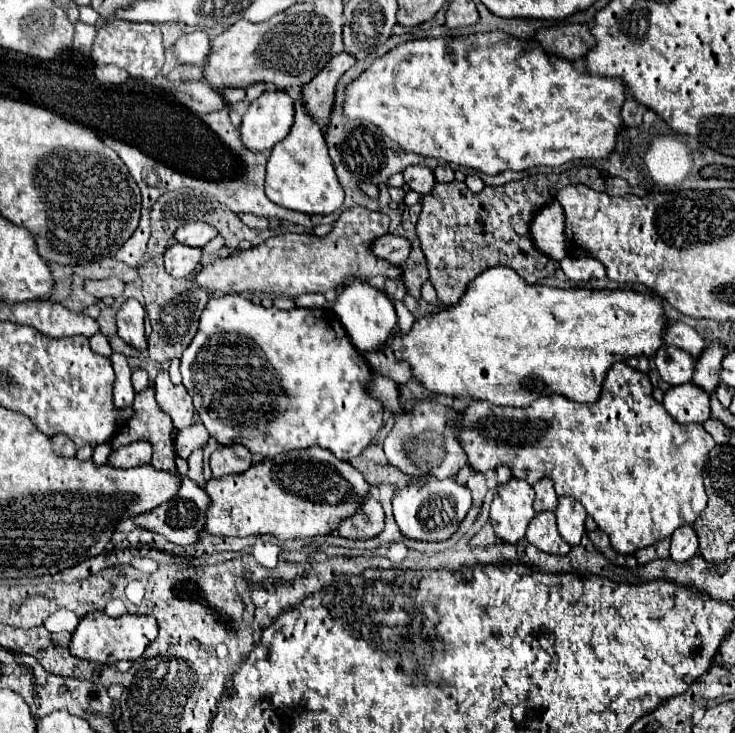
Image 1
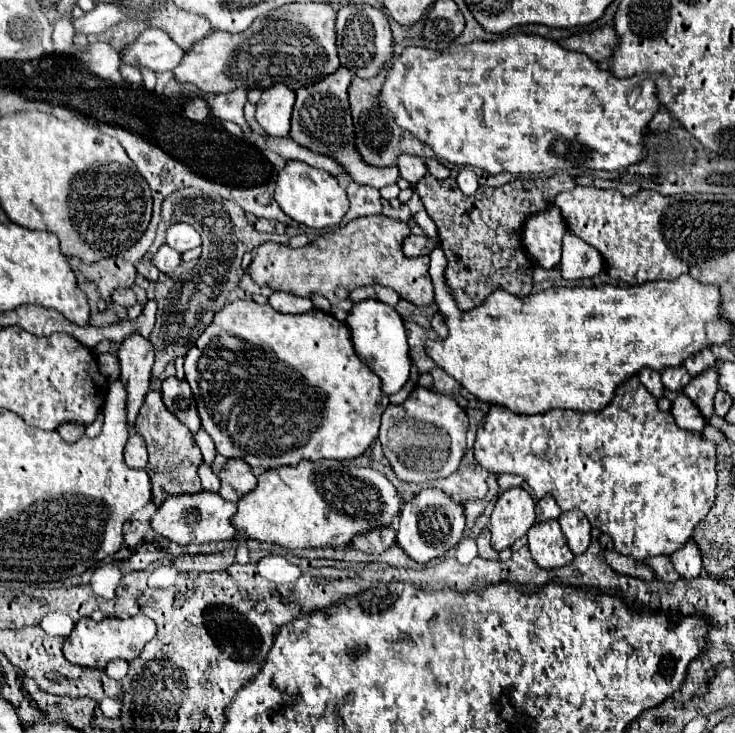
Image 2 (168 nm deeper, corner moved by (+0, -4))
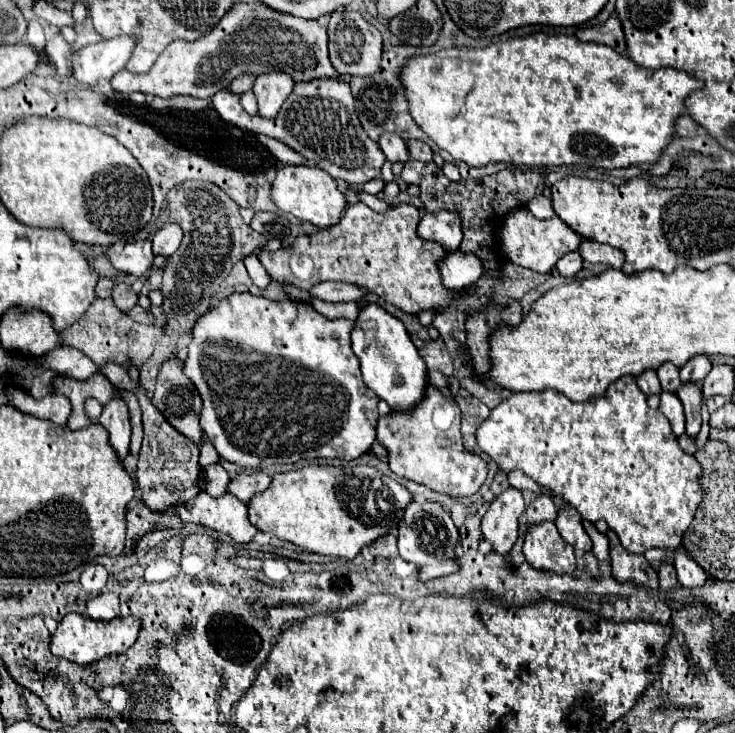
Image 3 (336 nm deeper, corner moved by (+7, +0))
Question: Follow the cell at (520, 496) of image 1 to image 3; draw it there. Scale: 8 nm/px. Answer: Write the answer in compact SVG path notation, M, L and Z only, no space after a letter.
M516 488L504 490L496 496L482 518L482 536L494 546L498 554L510 552L518 538L518 520L524 514L524 498Z

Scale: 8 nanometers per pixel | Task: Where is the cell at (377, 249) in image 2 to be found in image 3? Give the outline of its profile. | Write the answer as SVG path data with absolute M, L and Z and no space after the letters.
M358 202L350 208L346 208L342 220L336 226L330 228L322 228L314 234L300 234L294 244L280 248L276 252L270 250L260 250L258 252L258 260L262 262L262 266L266 268L266 272L270 274L272 280L300 290L312 290L318 282L350 282L350 284L358 284L362 288L368 288L368 292L374 292L382 298L386 298L390 304L394 304L396 308L408 312L408 314L420 314L422 310L446 310L452 294L442 286L436 262L446 254L444 248L436 242L424 242L416 236L416 226L420 222L420 212L416 206L412 204L400 204L394 206L392 212L386 214L378 214L374 210L370 210L366 204Z

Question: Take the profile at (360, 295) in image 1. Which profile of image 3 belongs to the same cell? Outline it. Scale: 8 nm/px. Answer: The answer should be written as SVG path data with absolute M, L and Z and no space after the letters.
M374 302L366 304L354 322L352 350L360 360L366 386L374 390L380 398L384 398L392 410L410 410L416 406L416 402L420 402L428 384L426 364L398 318L390 316L384 308L380 308Z

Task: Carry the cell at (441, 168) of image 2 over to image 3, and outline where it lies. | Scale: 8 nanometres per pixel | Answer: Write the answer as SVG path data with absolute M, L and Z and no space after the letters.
M412 140L412 142L408 142L408 152L410 152L410 158L420 160L420 162L424 162L424 164L434 160L434 152L432 152L430 146L424 144L422 140Z

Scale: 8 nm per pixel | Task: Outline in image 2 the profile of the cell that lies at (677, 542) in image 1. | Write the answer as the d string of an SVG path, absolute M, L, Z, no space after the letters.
M689 540L679 552L671 554L669 558L671 558L671 564L673 564L673 568L677 570L677 574L681 578L691 580L691 578L697 578L703 572L699 548L697 548L697 544L693 540Z

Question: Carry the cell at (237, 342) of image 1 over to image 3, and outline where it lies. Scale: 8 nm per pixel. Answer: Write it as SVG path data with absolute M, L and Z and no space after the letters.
M234 292L226 296L218 306L214 306L210 312L202 314L194 328L192 328L192 342L188 344L188 358L184 362L184 374L196 384L200 398L202 398L202 414L200 414L200 426L206 434L206 438L214 444L216 452L238 466L256 470L262 466L272 464L296 464L300 460L312 460L312 458L346 458L356 460L376 440L376 420L378 420L378 396L360 380L360 364L356 360L356 354L350 348L350 332L352 322L338 318L328 320L320 312L316 312L306 302L272 302L260 296L252 296L250 292Z

